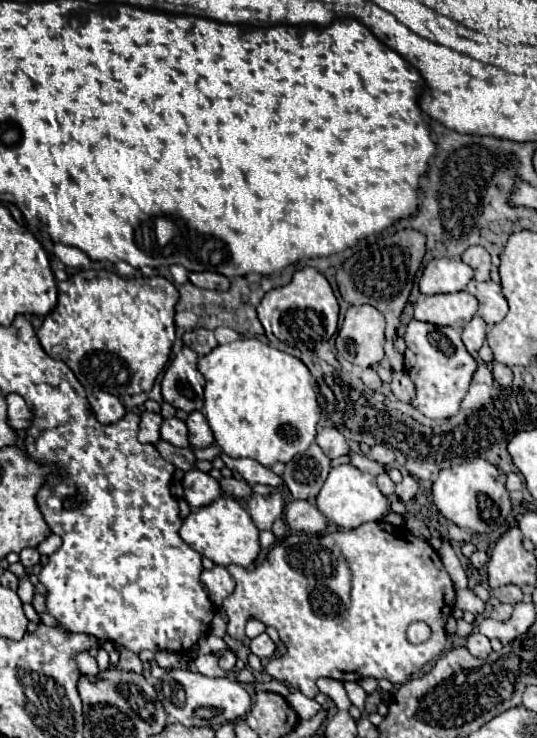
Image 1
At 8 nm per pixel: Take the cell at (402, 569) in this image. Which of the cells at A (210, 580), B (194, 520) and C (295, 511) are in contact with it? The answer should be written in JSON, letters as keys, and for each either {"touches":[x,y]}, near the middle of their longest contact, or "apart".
{"A":{"touches":[234,586]},"B":{"touches":[237,565]},"C":{"touches":[307,533]}}

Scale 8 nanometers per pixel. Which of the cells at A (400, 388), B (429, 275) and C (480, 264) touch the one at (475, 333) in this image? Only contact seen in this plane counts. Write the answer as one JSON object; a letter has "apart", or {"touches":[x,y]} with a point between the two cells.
{"A":"apart","B":"apart","C":"apart"}

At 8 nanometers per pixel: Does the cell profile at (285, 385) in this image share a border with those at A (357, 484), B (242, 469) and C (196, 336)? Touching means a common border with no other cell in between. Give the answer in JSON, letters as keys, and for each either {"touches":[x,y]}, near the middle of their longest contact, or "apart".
{"A":"apart","B":{"touches":[246,457]},"C":{"touches":[210,351]}}

